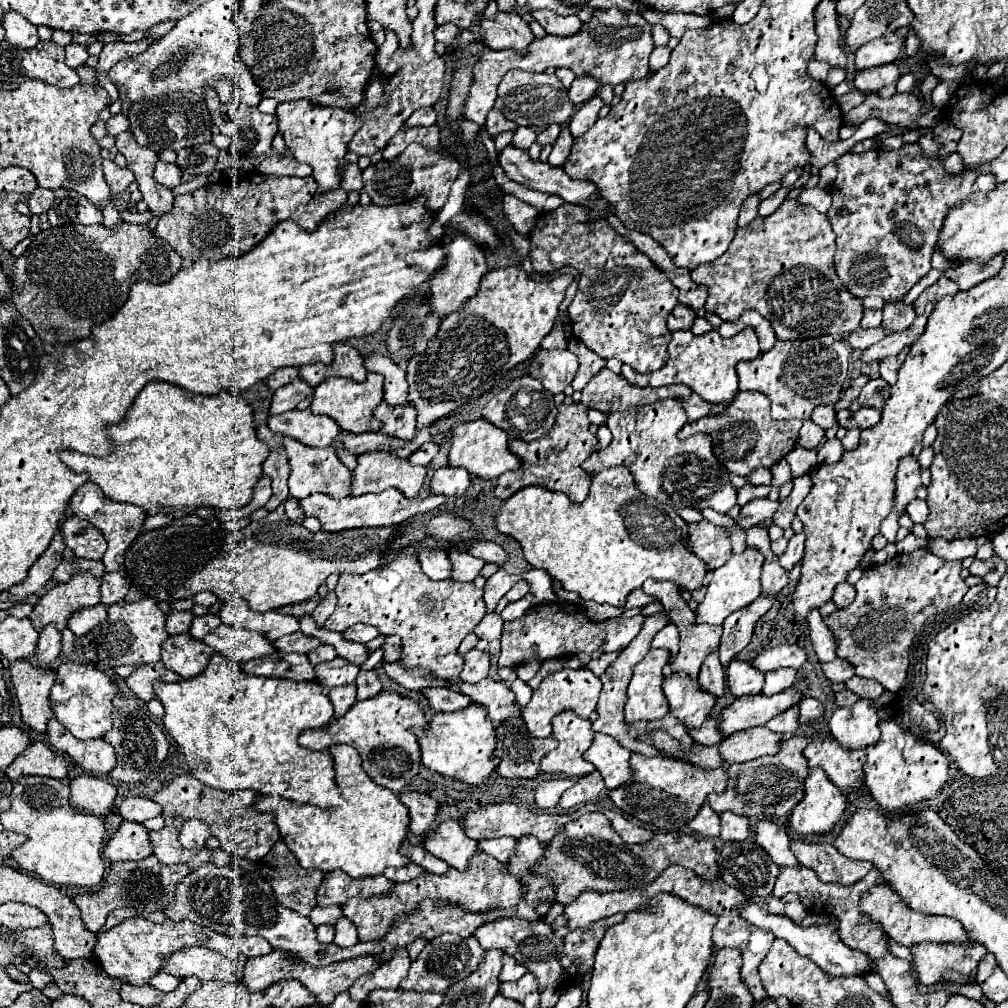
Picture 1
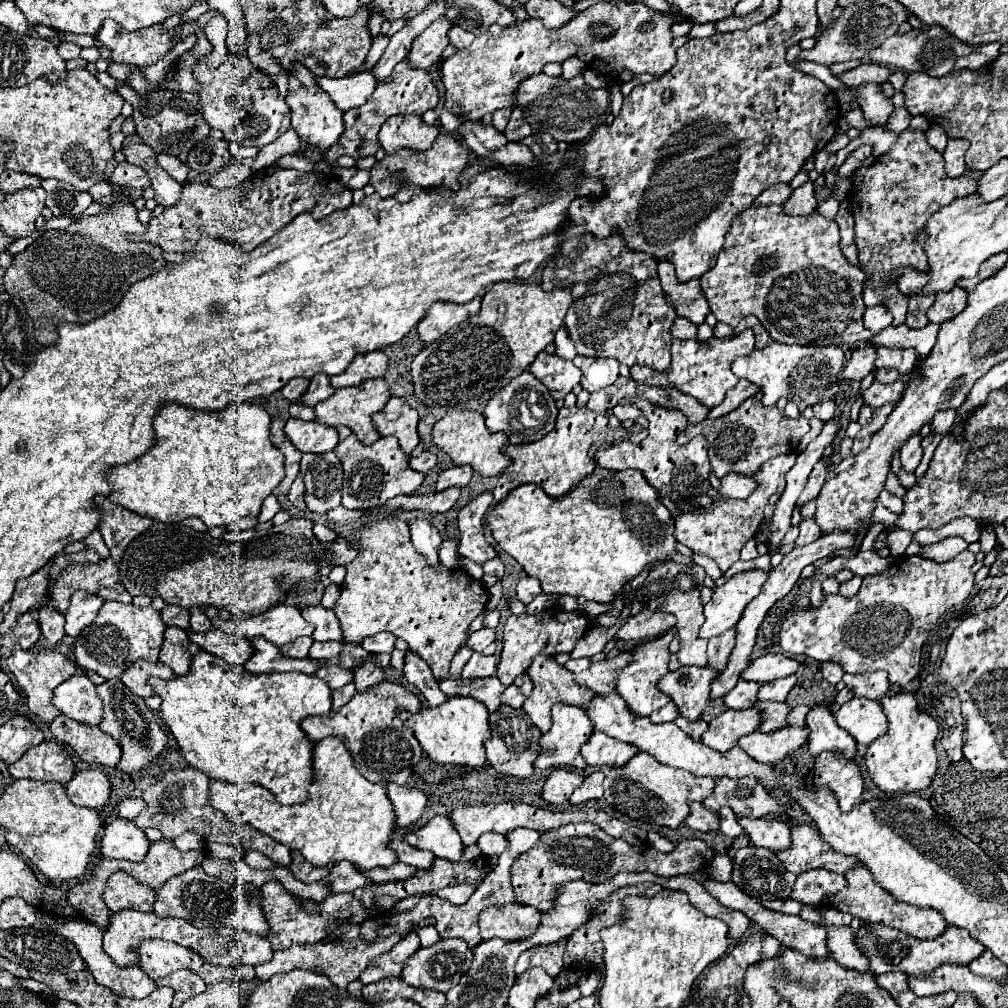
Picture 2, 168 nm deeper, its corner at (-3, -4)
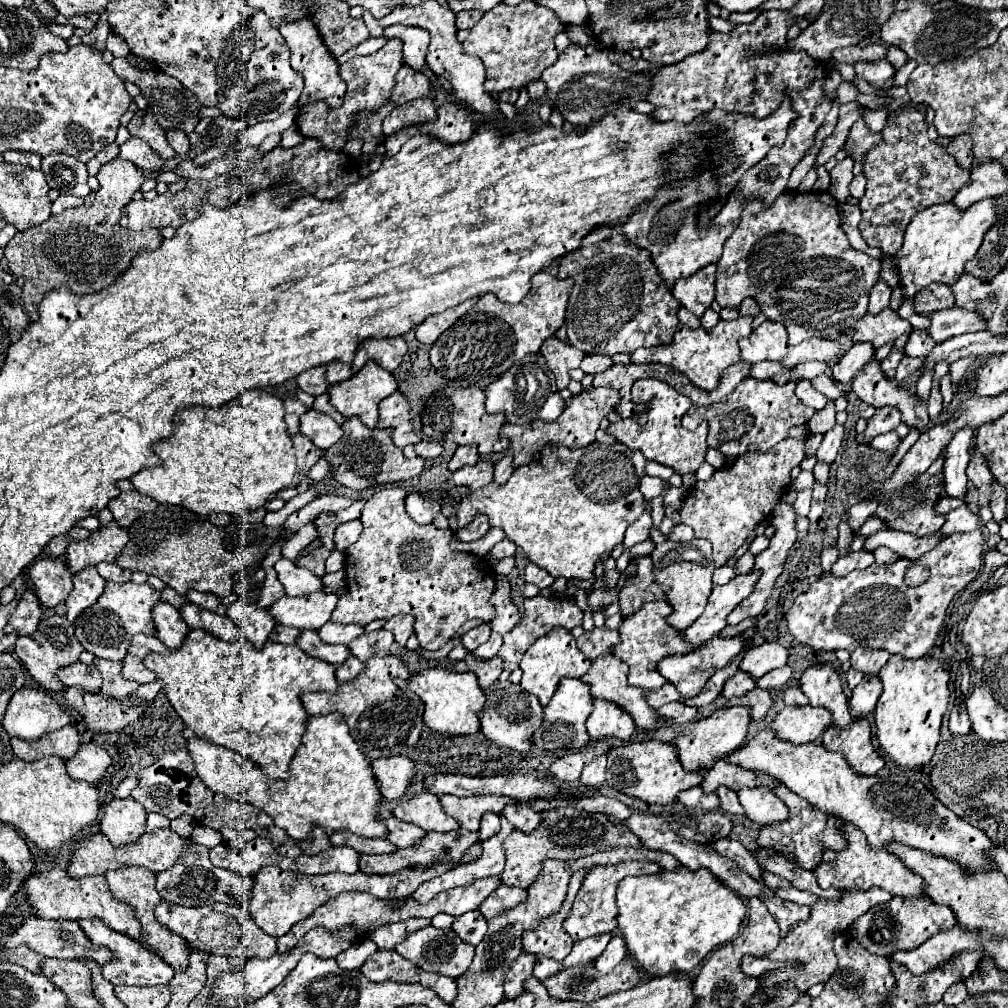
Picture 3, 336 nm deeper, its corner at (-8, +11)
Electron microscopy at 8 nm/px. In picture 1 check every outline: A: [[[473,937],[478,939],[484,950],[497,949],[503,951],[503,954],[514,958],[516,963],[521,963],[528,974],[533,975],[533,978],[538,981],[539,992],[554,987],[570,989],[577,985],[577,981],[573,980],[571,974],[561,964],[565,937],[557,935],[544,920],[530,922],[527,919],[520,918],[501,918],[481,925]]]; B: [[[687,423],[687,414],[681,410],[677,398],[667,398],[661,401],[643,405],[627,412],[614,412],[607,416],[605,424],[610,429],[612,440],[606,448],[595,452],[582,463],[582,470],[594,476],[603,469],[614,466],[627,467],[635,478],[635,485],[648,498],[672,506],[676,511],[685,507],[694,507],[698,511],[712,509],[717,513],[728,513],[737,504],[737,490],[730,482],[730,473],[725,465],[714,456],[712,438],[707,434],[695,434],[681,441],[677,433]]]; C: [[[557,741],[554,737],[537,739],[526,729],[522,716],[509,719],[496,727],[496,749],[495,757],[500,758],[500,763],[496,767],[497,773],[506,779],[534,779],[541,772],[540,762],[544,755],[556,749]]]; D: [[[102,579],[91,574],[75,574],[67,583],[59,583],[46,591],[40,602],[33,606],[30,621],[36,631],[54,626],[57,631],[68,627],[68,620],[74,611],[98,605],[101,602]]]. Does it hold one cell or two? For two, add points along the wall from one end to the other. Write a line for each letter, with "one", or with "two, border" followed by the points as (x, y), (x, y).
A: one
B: one
C: one
D: one

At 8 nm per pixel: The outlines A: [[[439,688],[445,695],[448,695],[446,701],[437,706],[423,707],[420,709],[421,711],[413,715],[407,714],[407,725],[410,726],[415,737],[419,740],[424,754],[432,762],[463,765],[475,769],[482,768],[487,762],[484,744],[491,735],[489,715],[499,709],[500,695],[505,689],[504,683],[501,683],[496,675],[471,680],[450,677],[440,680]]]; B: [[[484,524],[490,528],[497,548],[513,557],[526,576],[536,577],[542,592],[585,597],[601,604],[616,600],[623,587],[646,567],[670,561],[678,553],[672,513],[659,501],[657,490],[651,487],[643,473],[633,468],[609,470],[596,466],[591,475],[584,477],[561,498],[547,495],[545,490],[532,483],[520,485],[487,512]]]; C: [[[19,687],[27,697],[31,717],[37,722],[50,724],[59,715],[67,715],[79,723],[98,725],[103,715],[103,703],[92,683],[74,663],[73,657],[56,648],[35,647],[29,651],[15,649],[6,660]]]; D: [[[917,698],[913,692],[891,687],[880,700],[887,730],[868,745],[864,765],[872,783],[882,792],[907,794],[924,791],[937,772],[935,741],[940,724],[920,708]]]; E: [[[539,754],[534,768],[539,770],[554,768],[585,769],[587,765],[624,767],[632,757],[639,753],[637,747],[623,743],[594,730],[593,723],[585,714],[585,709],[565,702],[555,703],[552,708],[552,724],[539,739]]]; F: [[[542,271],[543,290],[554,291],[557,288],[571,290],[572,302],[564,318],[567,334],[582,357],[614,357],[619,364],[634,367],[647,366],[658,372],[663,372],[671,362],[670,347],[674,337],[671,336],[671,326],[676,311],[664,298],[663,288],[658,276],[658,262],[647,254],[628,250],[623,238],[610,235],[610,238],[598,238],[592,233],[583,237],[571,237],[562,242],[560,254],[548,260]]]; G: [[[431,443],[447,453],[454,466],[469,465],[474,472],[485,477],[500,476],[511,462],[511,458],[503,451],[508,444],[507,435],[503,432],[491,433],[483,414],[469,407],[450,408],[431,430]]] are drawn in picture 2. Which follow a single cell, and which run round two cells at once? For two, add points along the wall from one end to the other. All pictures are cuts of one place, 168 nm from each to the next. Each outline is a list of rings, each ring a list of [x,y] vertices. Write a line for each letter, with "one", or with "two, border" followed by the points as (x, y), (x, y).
A: two, border (447, 696), (455, 694), (471, 696), (478, 700), (490, 713)
B: one
C: two, border (79, 672), (71, 675), (53, 691), (51, 702), (61, 713)
D: one
E: two, border (593, 729), (579, 748), (580, 755), (588, 764)
F: one
G: one

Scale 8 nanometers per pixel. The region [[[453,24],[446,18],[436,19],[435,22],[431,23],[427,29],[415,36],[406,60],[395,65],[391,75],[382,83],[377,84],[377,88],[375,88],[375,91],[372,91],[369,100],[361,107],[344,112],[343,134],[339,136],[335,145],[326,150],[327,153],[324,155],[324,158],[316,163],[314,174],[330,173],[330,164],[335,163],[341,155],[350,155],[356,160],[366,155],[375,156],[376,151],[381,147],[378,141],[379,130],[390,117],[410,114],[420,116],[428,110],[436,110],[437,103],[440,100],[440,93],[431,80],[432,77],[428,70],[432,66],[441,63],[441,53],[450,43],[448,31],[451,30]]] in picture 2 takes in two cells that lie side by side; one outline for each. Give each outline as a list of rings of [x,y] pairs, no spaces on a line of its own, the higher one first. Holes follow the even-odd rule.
[[[439,18],[415,36],[406,57],[408,66],[414,70],[429,70],[439,65],[442,61],[441,53],[450,43],[448,31],[453,24],[446,18]]]
[[[407,60],[395,65],[391,75],[382,83],[377,84],[377,88],[372,91],[371,97],[365,104],[344,112],[343,134],[339,136],[335,145],[326,150],[327,153],[324,158],[316,163],[314,174],[330,173],[330,164],[335,163],[341,155],[350,155],[356,160],[366,155],[375,156],[376,151],[381,147],[378,141],[379,130],[390,117],[410,114],[420,116],[428,110],[436,110],[440,93],[431,78],[428,70],[414,70],[414,68],[408,66]]]

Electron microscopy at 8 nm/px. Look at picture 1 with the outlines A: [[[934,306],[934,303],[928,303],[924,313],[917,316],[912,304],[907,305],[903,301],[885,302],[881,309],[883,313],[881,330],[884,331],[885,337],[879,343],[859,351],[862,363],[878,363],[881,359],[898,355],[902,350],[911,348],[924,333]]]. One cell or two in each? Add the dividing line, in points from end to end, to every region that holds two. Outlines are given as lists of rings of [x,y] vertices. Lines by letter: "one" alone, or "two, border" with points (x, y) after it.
A: two, border (916, 315), (906, 328), (885, 335)

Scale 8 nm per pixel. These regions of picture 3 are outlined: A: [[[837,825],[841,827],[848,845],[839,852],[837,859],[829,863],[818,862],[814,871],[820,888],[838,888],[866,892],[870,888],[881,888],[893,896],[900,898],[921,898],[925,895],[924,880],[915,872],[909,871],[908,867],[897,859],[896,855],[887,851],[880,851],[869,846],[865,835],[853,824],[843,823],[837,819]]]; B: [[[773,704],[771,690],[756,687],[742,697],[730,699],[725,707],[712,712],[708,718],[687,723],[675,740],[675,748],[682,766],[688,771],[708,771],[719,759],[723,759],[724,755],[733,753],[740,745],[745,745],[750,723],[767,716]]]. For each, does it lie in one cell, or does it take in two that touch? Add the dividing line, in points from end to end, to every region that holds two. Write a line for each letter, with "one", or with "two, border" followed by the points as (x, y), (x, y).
A: one
B: two, border (725, 707), (745, 704), (750, 709), (752, 721)

